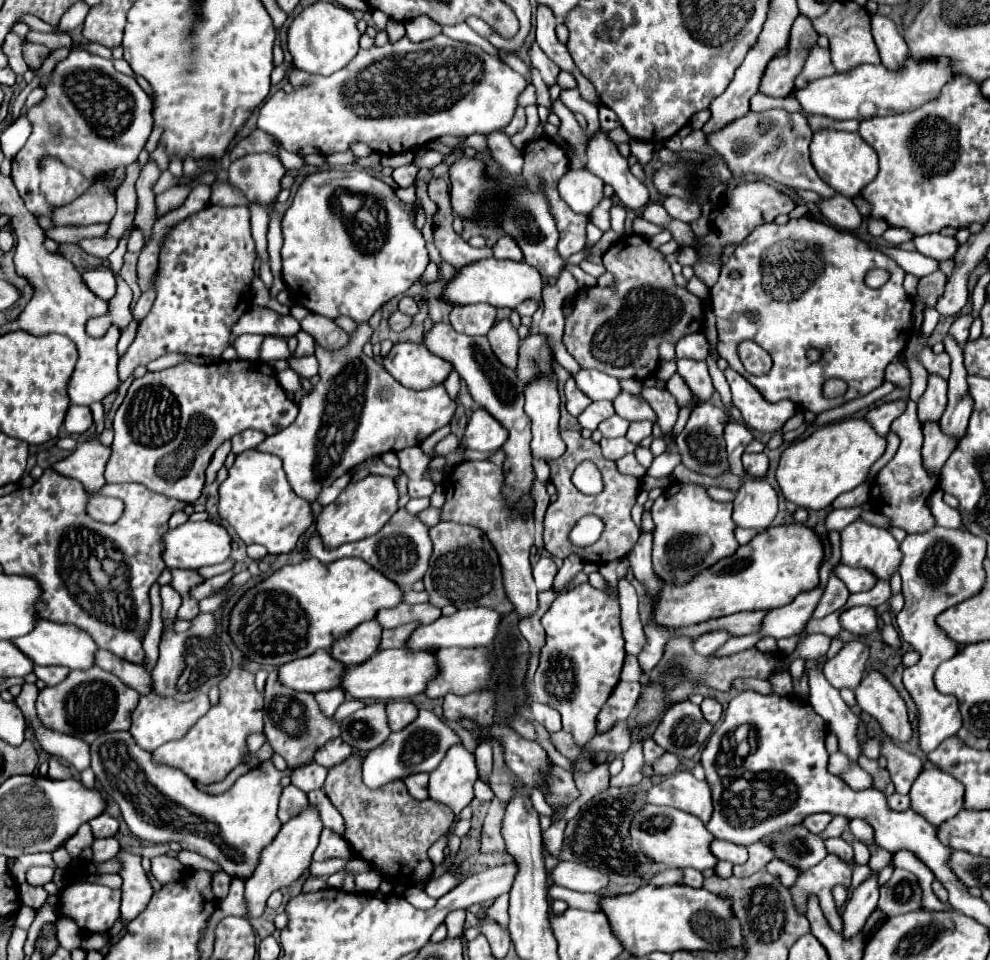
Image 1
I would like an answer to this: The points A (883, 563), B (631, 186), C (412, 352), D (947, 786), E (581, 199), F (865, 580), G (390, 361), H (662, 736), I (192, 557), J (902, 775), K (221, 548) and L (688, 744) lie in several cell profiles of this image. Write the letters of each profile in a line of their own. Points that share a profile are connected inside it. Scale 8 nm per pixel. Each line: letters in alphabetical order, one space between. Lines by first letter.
A
B
C G
D
E
F
H L
I K
J

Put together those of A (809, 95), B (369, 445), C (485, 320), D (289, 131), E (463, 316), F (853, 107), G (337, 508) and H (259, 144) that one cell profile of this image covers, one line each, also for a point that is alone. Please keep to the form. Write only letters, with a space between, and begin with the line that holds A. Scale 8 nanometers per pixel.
A F
B
C E
D
G
H

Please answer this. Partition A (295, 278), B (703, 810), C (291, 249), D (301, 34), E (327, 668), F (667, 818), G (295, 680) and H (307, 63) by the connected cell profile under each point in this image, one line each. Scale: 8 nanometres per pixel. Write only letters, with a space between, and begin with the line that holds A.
A C
B
D H
E G
F

